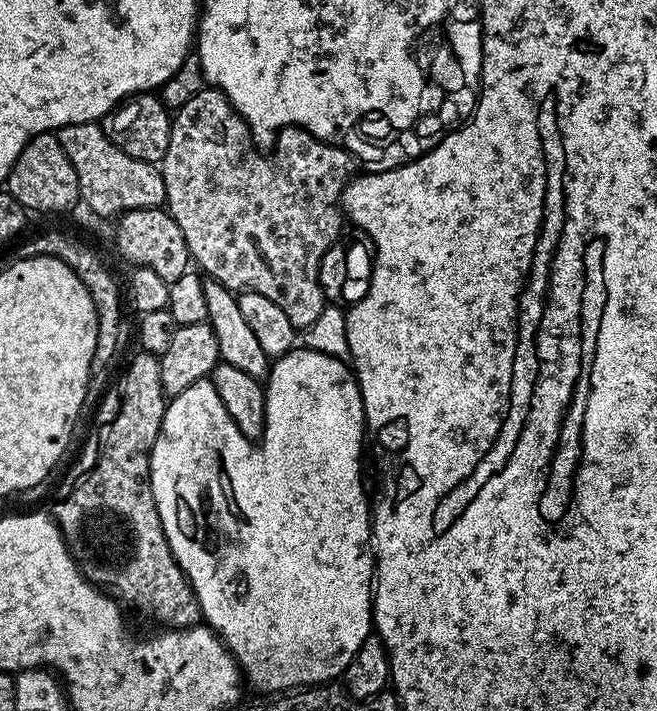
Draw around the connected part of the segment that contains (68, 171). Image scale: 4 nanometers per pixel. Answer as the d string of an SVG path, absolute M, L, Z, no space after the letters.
M43 132L38 134L18 154L14 166L6 181L8 191L29 213L35 212L68 212L75 204L81 203L78 174L74 174L74 166L70 158L66 158L66 150L62 150L59 135Z

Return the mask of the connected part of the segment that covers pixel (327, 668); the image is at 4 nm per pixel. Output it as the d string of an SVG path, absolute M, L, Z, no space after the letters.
M303 346L293 347L292 351L279 357L271 365L270 371L266 377L266 387L264 390L264 401L266 402L266 426L264 434L259 441L258 446L253 441L248 440L242 434L242 430L238 430L238 426L234 426L234 422L230 418L230 414L226 414L226 406L222 406L222 398L218 398L218 390L214 390L211 379L199 380L194 382L194 386L190 386L190 390L182 390L182 394L171 397L167 401L164 409L164 417L162 418L162 426L158 438L154 442L154 450L150 458L150 482L152 483L152 493L154 494L154 502L158 506L158 518L162 518L162 530L168 539L170 550L174 554L176 564L183 571L188 581L192 583L192 589L196 595L196 601L200 607L200 614L203 623L211 628L232 653L245 681L248 680L256 688L261 688L264 692L272 692L268 694L284 694L289 690L303 690L309 686L317 684L327 684L335 681L337 678L343 677L346 666L350 666L350 658L354 658L354 654L358 654L358 646L362 646L362 642L366 642L368 636L374 632L374 613L372 611L372 597L374 595L374 552L369 547L372 538L372 517L370 515L370 500L364 497L364 484L360 481L360 443L365 443L366 429L364 426L364 403L360 397L360 385L357 384L353 369L339 356L331 356L325 352L318 350L310 350Z

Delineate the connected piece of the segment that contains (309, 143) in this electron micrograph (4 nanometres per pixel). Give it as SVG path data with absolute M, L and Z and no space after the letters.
M214 87L200 88L198 94L194 94L194 98L190 98L190 102L186 102L182 107L175 109L172 116L170 146L166 146L166 158L162 165L164 185L166 186L164 199L168 215L174 218L174 222L178 222L178 230L182 230L182 238L186 238L189 257L205 277L226 286L233 294L239 294L243 291L257 292L262 294L262 298L270 298L270 302L275 302L283 310L286 318L290 318L290 322L296 329L303 330L310 326L310 322L317 320L318 314L322 314L322 310L326 307L324 291L320 285L320 263L326 254L326 250L330 250L333 244L341 239L342 209L340 207L340 196L343 194L344 185L348 183L350 173L353 171L353 169L351 170L353 161L350 159L349 153L345 152L343 148L330 145L324 140L311 136L304 128L295 126L281 128L279 132L275 133L275 140L276 145L273 146L272 153L269 156L263 156L256 149L257 141L253 137L251 128L243 118L236 115L236 111L232 109L232 103Z

